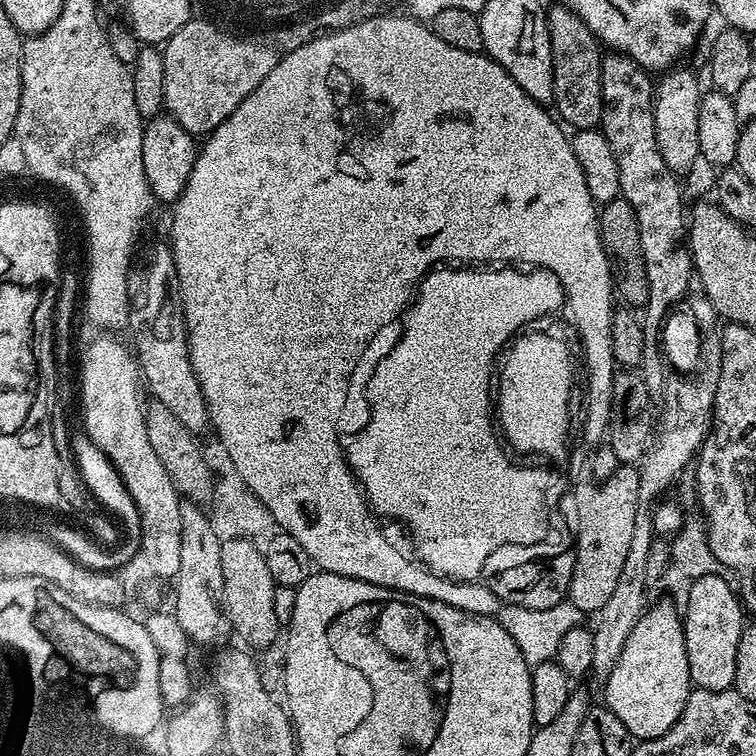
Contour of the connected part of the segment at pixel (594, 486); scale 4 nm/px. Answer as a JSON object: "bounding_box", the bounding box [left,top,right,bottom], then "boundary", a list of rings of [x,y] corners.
{"bounding_box":[558,464,642,614],"boundary":[[[620,464],[610,478],[590,484],[576,484],[573,488],[571,485],[560,499],[558,516],[564,519],[565,526],[569,528],[567,531],[574,537],[576,553],[567,603],[573,604],[581,614],[596,614],[609,601],[610,594],[618,585],[623,563],[630,552],[635,518],[642,512],[639,476],[637,465]]]}

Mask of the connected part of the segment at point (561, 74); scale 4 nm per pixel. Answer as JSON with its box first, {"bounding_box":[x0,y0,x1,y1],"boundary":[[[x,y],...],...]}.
{"bounding_box":[546,2,602,130],"boundary":[[[556,2],[553,8],[547,9],[546,15],[554,66],[554,94],[551,103],[556,104],[555,115],[572,130],[596,128],[602,118],[602,45],[586,26],[586,22],[582,22],[582,18],[578,18],[578,14],[574,14],[574,10],[570,10],[564,3]]]}

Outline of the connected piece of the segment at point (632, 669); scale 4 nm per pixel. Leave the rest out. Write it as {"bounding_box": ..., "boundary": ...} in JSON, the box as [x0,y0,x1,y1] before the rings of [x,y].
{"bounding_box":[602,599,693,741],"boundary":[[[663,599],[657,604],[649,603],[634,622],[610,678],[602,684],[603,703],[637,741],[653,740],[666,734],[666,730],[678,722],[693,687],[686,658],[682,612],[671,599]]]}

